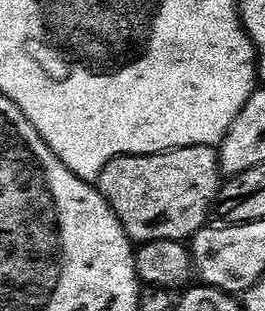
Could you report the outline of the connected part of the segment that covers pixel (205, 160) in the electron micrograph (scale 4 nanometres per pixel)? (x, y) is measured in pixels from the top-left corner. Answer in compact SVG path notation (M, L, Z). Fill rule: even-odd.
M187 146L167 150L165 154L128 154L106 164L100 173L98 189L118 216L122 228L133 243L143 244L154 240L184 242L203 230L212 214L212 206L222 185L220 155L215 146Z

